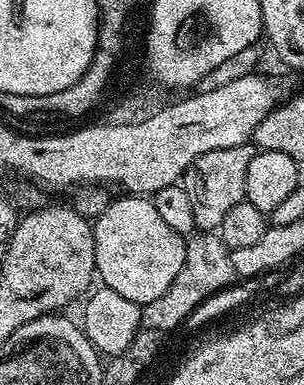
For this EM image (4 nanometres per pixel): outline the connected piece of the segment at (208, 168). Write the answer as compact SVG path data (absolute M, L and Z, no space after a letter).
M248 144L237 148L217 148L217 152L205 152L183 174L181 185L189 192L189 201L193 207L193 220L203 232L218 231L221 220L236 204L245 201L245 176L249 172L249 163L257 153L254 145Z

